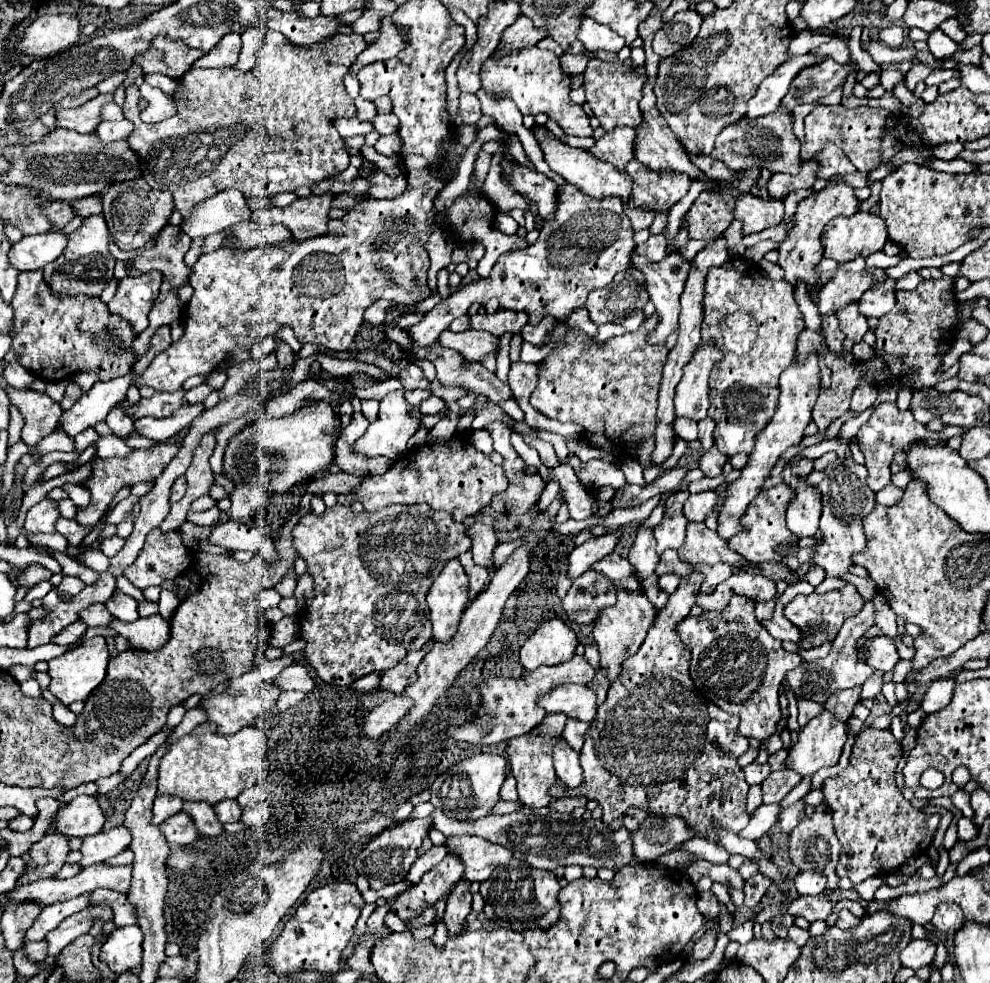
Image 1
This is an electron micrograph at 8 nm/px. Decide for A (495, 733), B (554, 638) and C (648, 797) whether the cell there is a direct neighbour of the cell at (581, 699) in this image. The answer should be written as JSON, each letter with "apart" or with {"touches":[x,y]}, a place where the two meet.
{"A":{"touches":[546,693]},"B":"apart","C":{"touches":[595,716]}}

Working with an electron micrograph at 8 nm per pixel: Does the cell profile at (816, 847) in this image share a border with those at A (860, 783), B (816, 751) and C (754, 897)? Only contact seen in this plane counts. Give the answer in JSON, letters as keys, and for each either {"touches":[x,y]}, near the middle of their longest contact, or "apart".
{"A":{"touches":[836,836]},"B":"apart","C":"apart"}

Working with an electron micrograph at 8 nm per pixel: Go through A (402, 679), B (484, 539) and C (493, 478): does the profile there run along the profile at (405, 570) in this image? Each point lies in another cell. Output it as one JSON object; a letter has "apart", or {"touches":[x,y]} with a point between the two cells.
{"A":{"touches":[405,657]},"B":{"touches":[469,536]},"C":{"touches":[418,503]}}

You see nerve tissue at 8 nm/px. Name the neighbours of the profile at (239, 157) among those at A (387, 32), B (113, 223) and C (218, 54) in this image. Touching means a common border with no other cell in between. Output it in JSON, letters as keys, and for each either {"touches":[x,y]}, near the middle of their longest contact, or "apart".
{"A":{"touches":[356,57]},"B":{"touches":[160,190]},"C":{"touches":[212,67]}}

